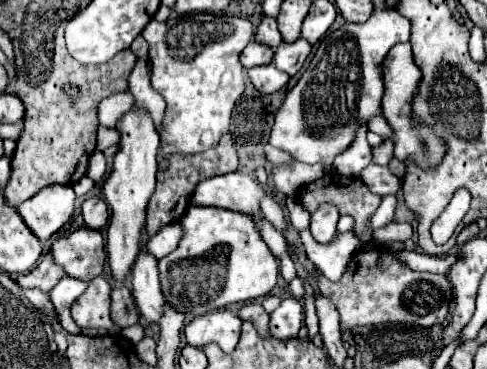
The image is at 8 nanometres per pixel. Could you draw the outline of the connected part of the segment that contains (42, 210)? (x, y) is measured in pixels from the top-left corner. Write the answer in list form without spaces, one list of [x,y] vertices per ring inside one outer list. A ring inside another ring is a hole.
[[[52,184],[46,190],[40,190],[30,200],[16,206],[24,224],[30,232],[40,240],[48,242],[52,234],[56,234],[74,212],[74,190],[72,186]]]

